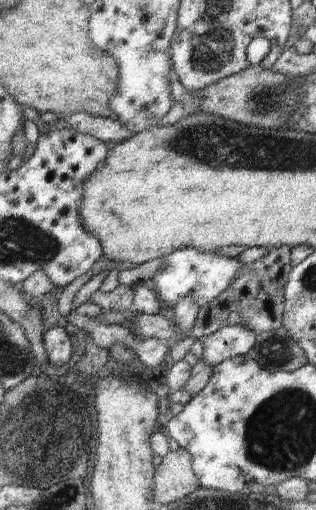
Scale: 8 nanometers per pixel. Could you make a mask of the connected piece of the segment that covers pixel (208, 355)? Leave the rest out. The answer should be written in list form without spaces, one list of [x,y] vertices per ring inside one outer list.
[[[240,325],[227,326],[202,337],[202,360],[213,368],[222,361],[248,355],[256,340],[256,333]]]

